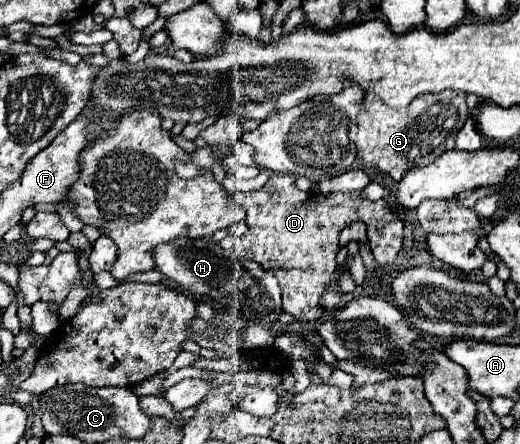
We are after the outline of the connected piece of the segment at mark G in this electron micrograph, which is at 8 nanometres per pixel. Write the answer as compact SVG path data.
M443 90L439 94L421 94L409 106L393 110L373 92L367 92L365 104L373 104L373 112L359 114L357 160L379 168L397 182L407 170L427 166L443 152L455 148L455 136L469 116L465 98L465 92Z

